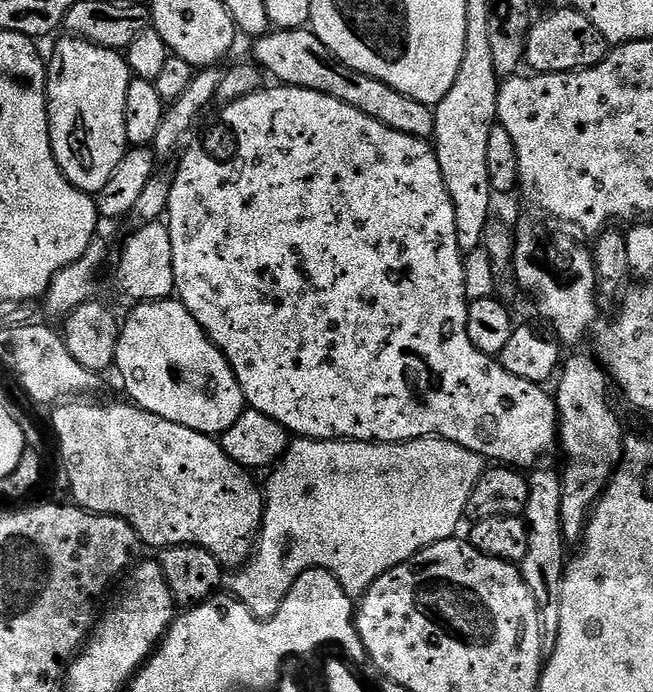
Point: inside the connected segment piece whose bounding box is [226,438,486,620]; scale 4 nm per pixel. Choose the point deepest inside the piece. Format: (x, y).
(357, 510)

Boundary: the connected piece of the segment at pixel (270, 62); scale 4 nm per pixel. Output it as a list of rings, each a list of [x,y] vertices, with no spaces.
[[[307,27],[270,30],[253,44],[256,45],[252,48],[251,59],[261,73],[268,75],[269,72],[276,79],[273,81],[290,88],[305,88],[338,98],[338,102],[346,102],[346,106],[362,110],[362,114],[382,122],[382,126],[390,126],[390,130],[410,134],[419,140],[428,140],[432,136],[436,114],[429,105],[406,94],[398,94],[398,90],[386,86],[370,74],[350,70],[350,66],[342,63]]]

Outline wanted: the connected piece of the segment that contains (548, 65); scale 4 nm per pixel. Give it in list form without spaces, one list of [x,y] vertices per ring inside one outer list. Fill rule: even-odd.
[[[565,6],[548,12],[544,17],[533,19],[532,29],[526,38],[524,64],[533,73],[541,72],[581,72],[583,68],[598,66],[608,57],[610,45],[602,33],[594,27],[594,22],[586,18],[576,8]]]

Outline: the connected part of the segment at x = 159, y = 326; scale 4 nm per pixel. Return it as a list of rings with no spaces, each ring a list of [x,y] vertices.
[[[178,298],[140,302],[133,308],[136,309],[128,317],[123,317],[120,326],[120,337],[118,338],[118,350],[116,351],[116,363],[114,365],[115,371],[120,371],[120,380],[124,383],[125,390],[128,391],[127,399],[144,412],[154,414],[166,422],[178,422],[178,426],[186,426],[190,430],[198,430],[202,434],[213,438],[219,437],[230,426],[234,426],[234,422],[238,422],[238,418],[246,410],[242,386],[238,382],[234,370],[228,365],[228,360],[224,357],[224,353],[218,350],[218,346],[214,346],[214,342],[204,333],[202,326],[198,326],[194,314],[190,314],[190,310],[186,310],[186,306]]]

